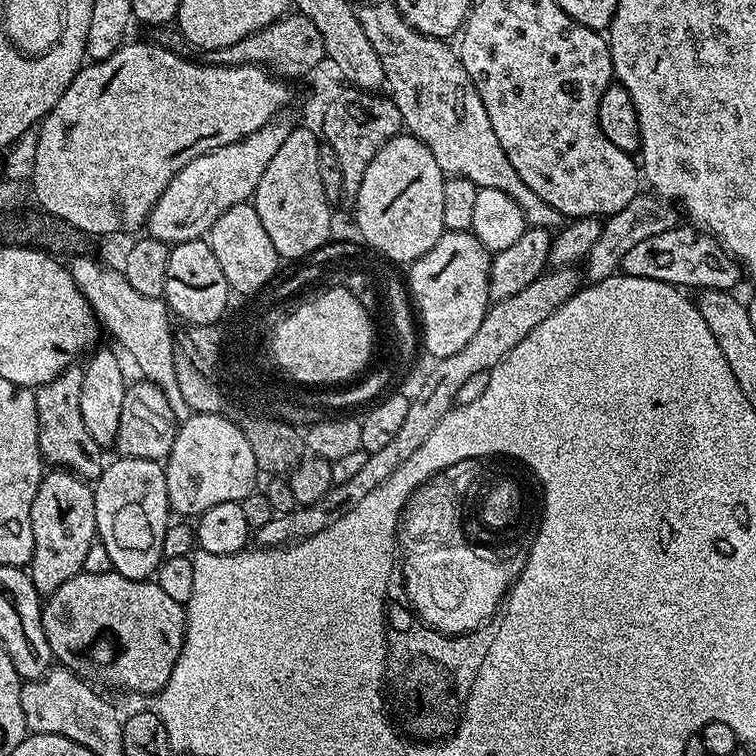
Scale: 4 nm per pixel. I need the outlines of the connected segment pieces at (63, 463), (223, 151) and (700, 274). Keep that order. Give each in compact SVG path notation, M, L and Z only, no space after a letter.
M83 367L67 368L58 378L41 384L35 389L38 406L38 446L40 458L45 465L56 470L67 470L83 480L94 482L104 472L105 449L86 430L82 418L82 374Z
M277 118L262 126L262 130L254 130L254 134L244 140L202 154L194 158L194 162L186 162L170 186L162 190L162 198L154 202L154 210L150 210L148 215L147 235L169 246L199 240L207 237L214 222L218 222L220 215L230 210L230 206L251 201L256 195L258 182L262 182L266 166L270 166L274 154L278 154L282 142L286 142L288 137L290 124L283 119Z
M677 226L666 230L666 234L658 234L655 238L645 238L644 241L637 242L622 258L619 271L634 278L650 278L675 284L681 290L735 289L735 284L740 280L740 272L742 273L740 261L723 248L709 232L687 227Z

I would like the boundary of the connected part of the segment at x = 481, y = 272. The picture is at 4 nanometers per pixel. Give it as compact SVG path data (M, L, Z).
M445 231L422 258L412 261L407 269L407 290L410 293L411 303L414 305L415 315L418 317L419 335L422 337L423 351L428 351L432 358L442 360L450 358L450 354L458 354L474 333L478 326L482 326L482 318L486 318L492 295L490 294L490 270L492 269L493 253L489 252L472 231L449 232Z

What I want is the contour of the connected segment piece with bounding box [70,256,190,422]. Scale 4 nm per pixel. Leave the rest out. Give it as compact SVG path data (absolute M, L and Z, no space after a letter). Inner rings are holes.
M76 256L70 263L70 271L78 290L86 298L88 305L95 313L97 321L128 351L130 359L136 363L139 375L151 380L164 391L170 410L177 421L188 419L190 409L186 398L182 398L182 390L178 390L176 377L177 351L172 346L172 328L168 325L170 313L167 304L161 298L146 298L146 294L138 294L130 282L126 282L123 271L107 268L99 264L92 256Z

